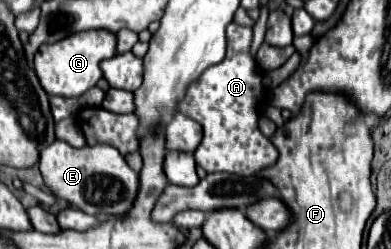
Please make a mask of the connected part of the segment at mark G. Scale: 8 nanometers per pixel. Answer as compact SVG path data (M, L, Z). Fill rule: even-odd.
M81 31L79 35L69 35L67 39L39 47L39 51L35 53L35 73L39 75L41 87L47 91L47 95L83 95L87 89L95 87L95 83L103 77L99 63L117 53L115 45L117 37L111 31Z

